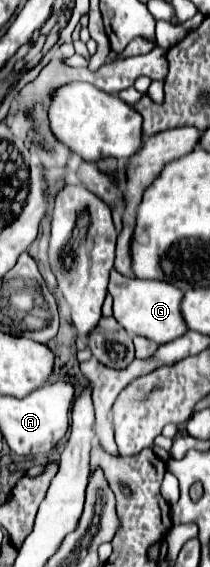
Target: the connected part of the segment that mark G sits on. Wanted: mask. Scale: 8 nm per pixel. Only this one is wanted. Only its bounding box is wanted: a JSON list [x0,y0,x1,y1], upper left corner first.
[109,270,189,344]

